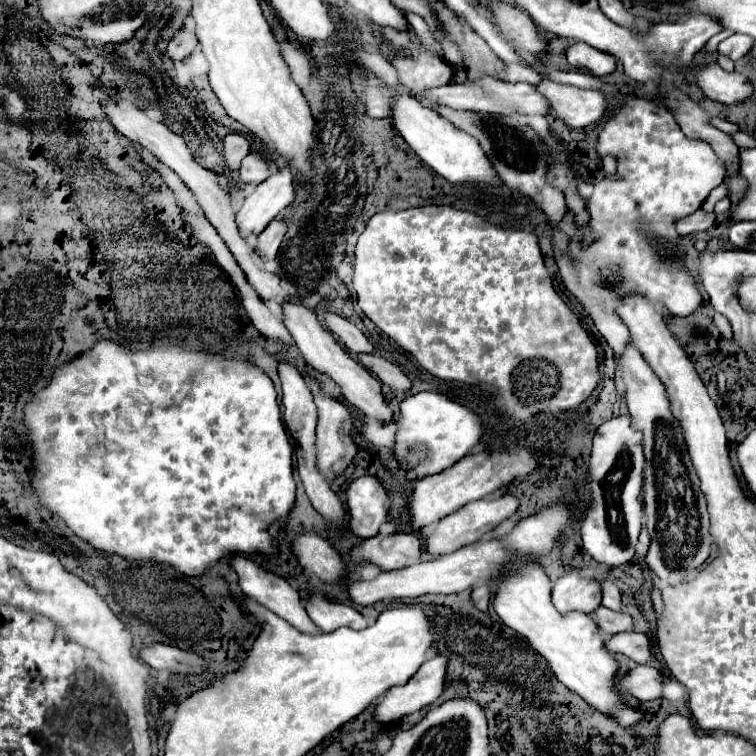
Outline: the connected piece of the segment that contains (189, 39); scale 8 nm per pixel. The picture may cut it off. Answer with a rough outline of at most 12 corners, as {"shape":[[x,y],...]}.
{"shape":[[182,27],[168,43],[168,55],[182,61],[198,47],[194,27]]}

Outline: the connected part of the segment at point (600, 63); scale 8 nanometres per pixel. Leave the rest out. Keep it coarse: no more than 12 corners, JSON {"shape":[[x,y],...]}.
{"shape":[[574,43],[566,55],[574,69],[606,77],[616,57]]}

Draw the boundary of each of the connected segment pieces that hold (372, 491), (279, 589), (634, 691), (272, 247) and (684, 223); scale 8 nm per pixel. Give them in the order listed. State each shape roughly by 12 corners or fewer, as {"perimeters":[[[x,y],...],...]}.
{"perimeters":[[[378,477],[352,481],[348,531],[376,537],[388,521],[388,491]],[[234,555],[246,597],[304,633],[320,633],[286,579]],[[638,665],[620,679],[620,691],[638,701],[662,697],[664,675]],[[278,215],[258,235],[256,249],[276,257],[286,233],[284,215]],[[704,209],[678,219],[676,231],[680,235],[706,231],[716,213]]]}

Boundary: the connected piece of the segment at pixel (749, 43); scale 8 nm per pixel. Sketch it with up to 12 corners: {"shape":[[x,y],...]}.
{"shape":[[734,33],[718,45],[718,53],[732,61],[744,57],[752,37]]}

